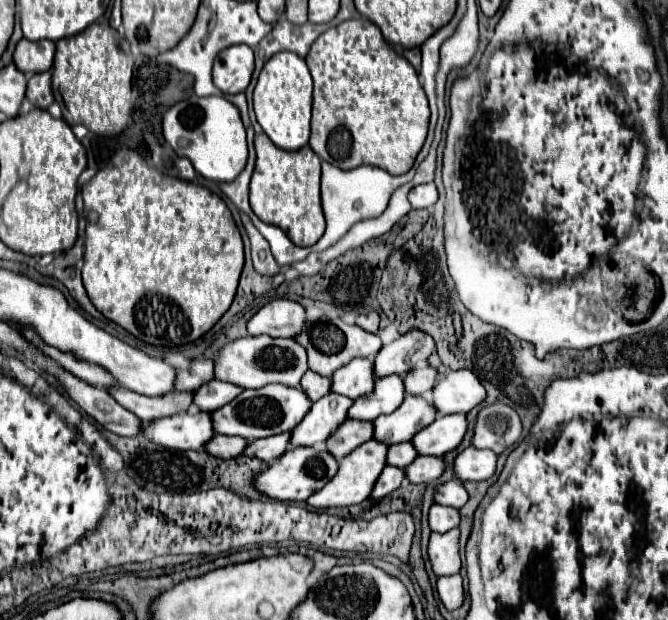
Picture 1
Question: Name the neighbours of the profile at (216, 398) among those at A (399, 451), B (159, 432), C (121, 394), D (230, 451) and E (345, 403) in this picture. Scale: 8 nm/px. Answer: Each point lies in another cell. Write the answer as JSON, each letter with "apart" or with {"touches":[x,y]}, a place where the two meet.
{"A":"apart","B":{"touches":[203,410]},"C":{"touches":[193,399]},"D":"apart","E":"apart"}

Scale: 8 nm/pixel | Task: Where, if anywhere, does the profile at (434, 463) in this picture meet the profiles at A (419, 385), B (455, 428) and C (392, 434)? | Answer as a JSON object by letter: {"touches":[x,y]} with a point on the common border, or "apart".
{"A":"apart","B":{"touches":[431,455]},"C":"apart"}

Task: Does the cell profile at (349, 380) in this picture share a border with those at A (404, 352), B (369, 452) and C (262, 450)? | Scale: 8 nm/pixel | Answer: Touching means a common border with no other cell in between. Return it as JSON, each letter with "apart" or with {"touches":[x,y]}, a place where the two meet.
{"A":{"touches":[374,370]},"B":"apart","C":"apart"}

